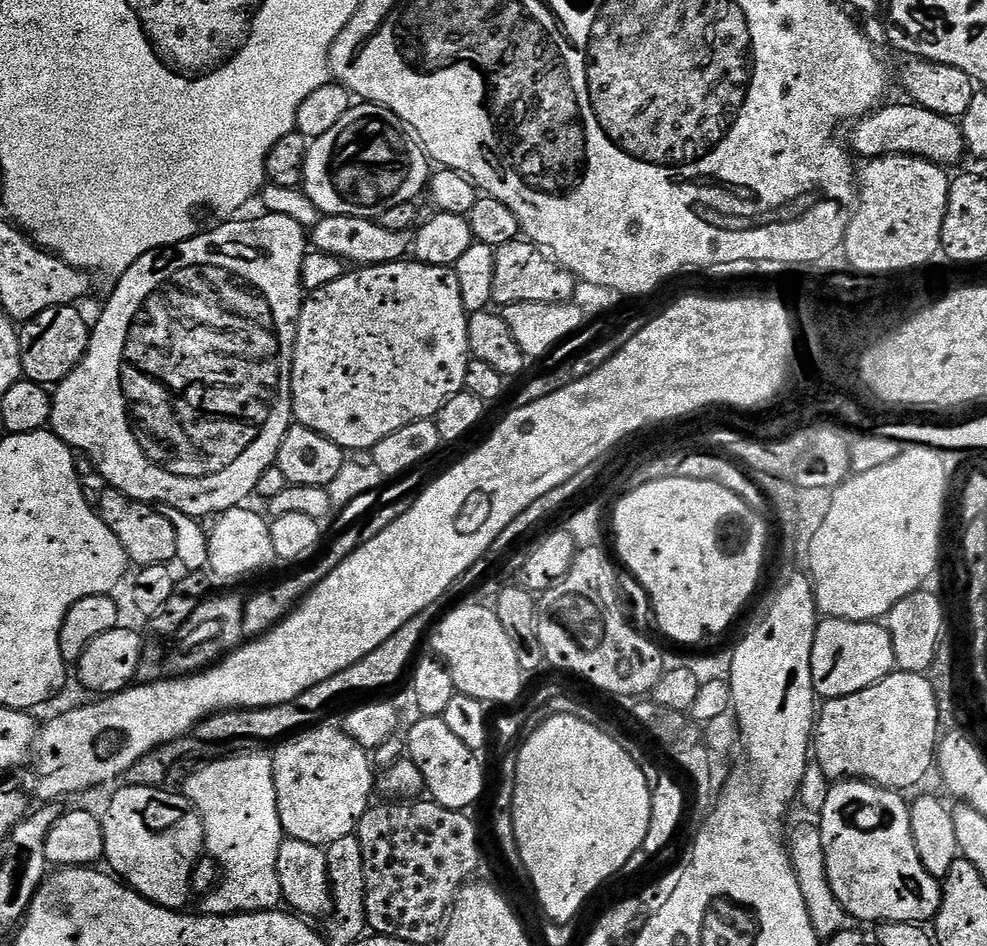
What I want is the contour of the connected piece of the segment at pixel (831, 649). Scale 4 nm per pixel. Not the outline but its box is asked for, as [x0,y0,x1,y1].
[810,618,895,700]

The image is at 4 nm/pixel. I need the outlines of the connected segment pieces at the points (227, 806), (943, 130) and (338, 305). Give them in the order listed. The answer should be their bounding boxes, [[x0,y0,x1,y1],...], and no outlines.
[[182,750,286,916],[850,102,966,166],[292,262,470,453]]

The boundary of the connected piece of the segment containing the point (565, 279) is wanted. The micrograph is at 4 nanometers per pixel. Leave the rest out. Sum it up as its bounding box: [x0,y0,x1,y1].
[492,238,578,306]

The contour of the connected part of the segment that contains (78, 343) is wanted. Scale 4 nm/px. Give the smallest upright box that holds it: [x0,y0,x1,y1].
[19,304,90,386]

